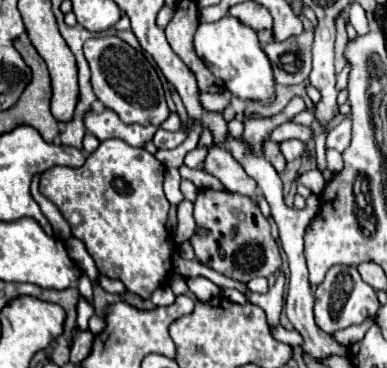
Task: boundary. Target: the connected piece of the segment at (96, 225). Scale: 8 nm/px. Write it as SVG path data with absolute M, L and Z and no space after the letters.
M108 139L88 155L86 163L80 169L52 167L40 177L40 193L60 209L60 213L72 227L72 235L84 243L86 251L94 257L100 273L108 279L120 279L128 287L128 291L140 295L142 299L150 299L150 295L156 289L164 287L172 277L172 253L178 249L178 245L166 231L170 203L162 191L164 171L164 165L146 149L136 149L120 139Z

